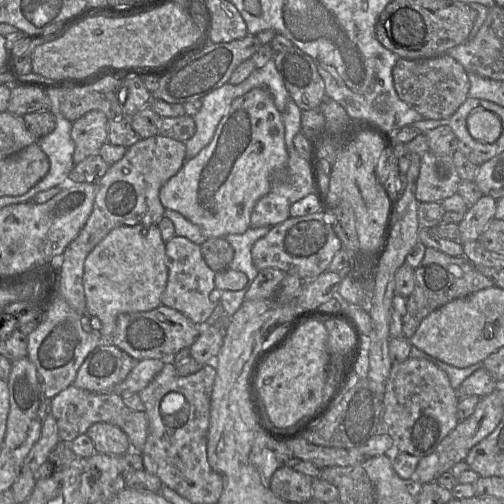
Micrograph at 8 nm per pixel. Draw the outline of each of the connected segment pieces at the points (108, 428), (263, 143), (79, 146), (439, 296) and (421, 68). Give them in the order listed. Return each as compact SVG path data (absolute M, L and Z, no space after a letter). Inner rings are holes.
M98 422L91 425L86 435L92 440L97 453L120 457L132 450L126 433L109 423Z
M254 88L233 100L209 144L195 157L186 160L182 168L161 187L159 198L164 208L179 212L198 225L207 239L243 234L250 228L255 204L270 192L273 175L283 173L288 160L285 127L274 98L267 88Z
M91 110L72 123L74 165L90 155L99 154L103 144L108 142L108 122L109 119L102 111Z
M426 248L423 260L414 269L414 276L414 289L407 298L407 311L402 317L404 337L408 340L415 334L421 321L434 310L455 299L494 286L494 283L465 257L451 257L433 248Z
M446 53L428 59L399 58L393 67L392 76L399 98L422 115L423 119L449 119L468 98L468 73L462 64Z

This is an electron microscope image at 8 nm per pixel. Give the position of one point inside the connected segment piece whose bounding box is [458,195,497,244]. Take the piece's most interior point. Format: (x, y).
(477, 217)

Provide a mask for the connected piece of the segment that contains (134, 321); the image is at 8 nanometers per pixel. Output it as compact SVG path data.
M168 306L145 312L127 312L116 319L116 328L112 343L130 355L135 361L146 359L169 360L183 348L190 346L197 339L200 330L184 314Z

